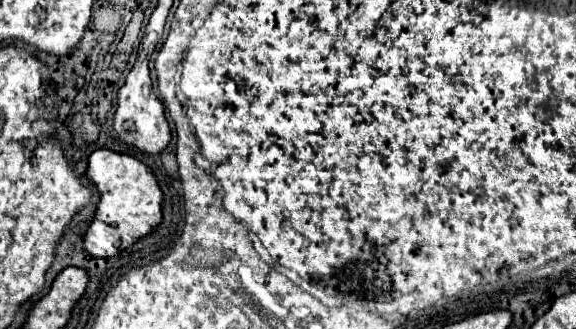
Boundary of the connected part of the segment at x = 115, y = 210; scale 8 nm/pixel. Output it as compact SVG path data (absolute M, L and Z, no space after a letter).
M95 150L89 156L89 178L101 194L95 220L85 234L85 250L95 258L111 258L133 246L139 238L153 234L163 222L163 192L151 168L129 154Z

